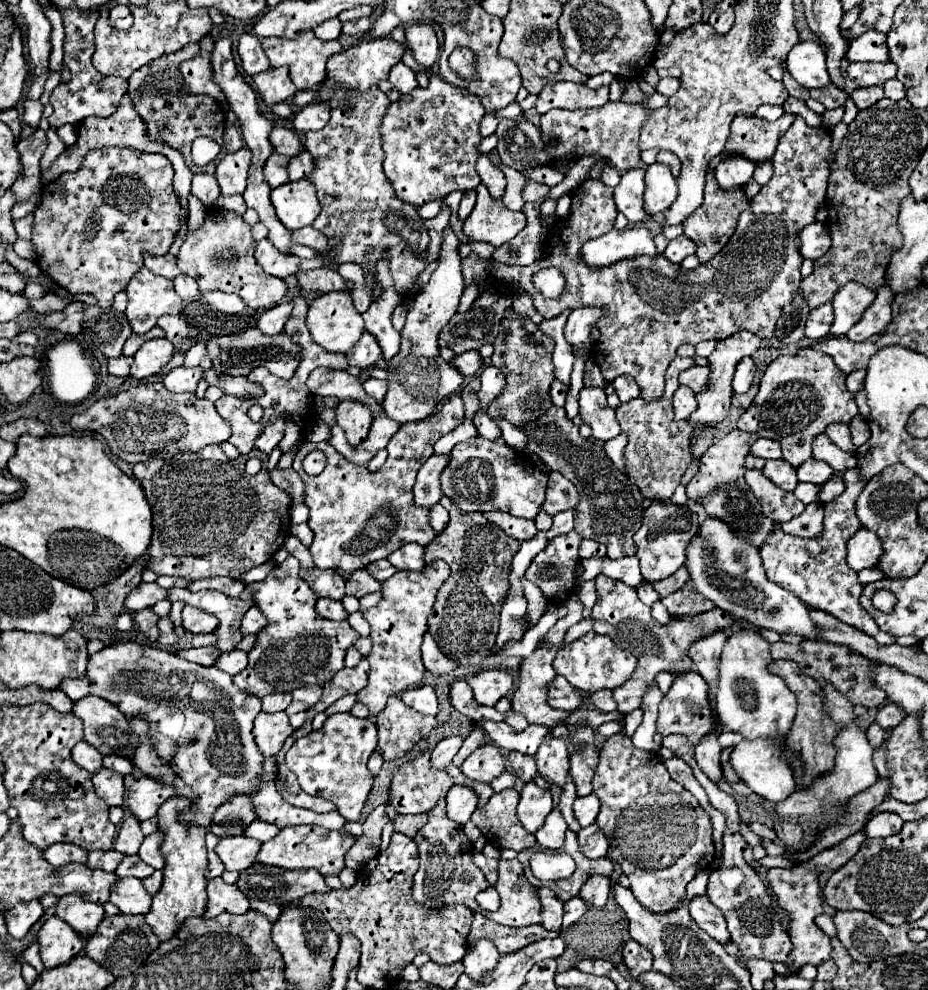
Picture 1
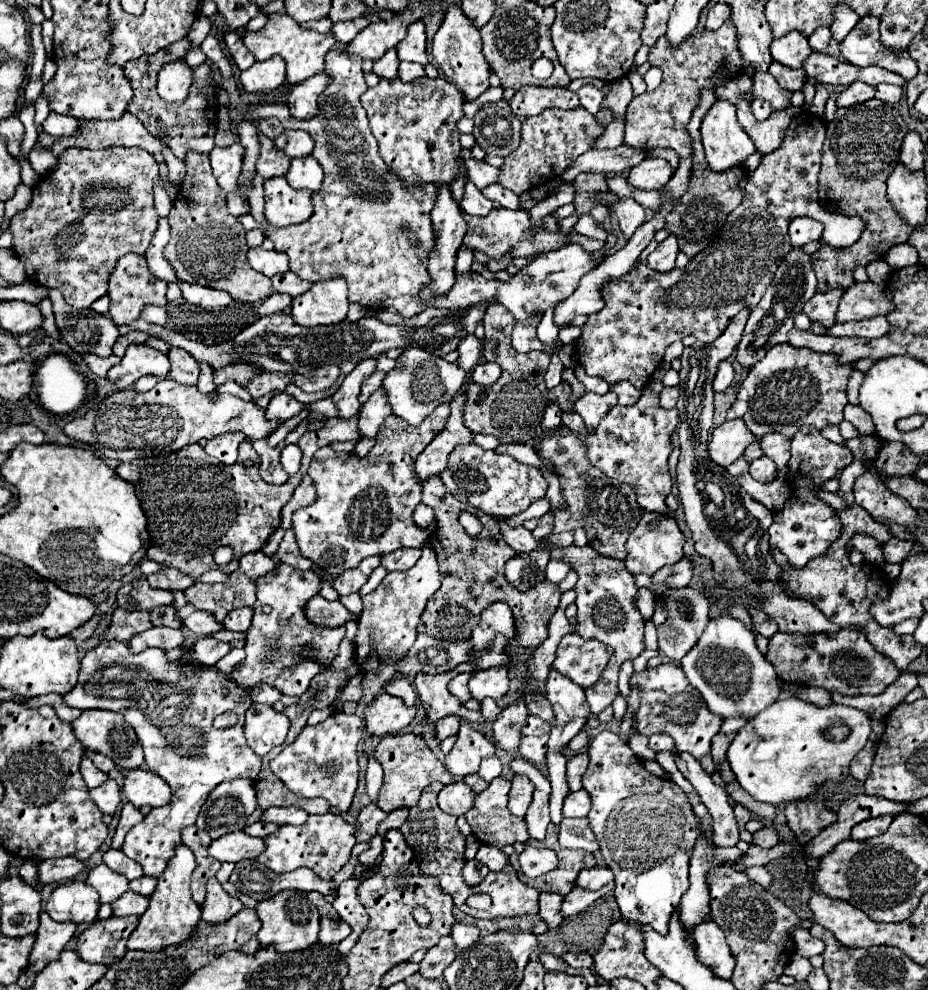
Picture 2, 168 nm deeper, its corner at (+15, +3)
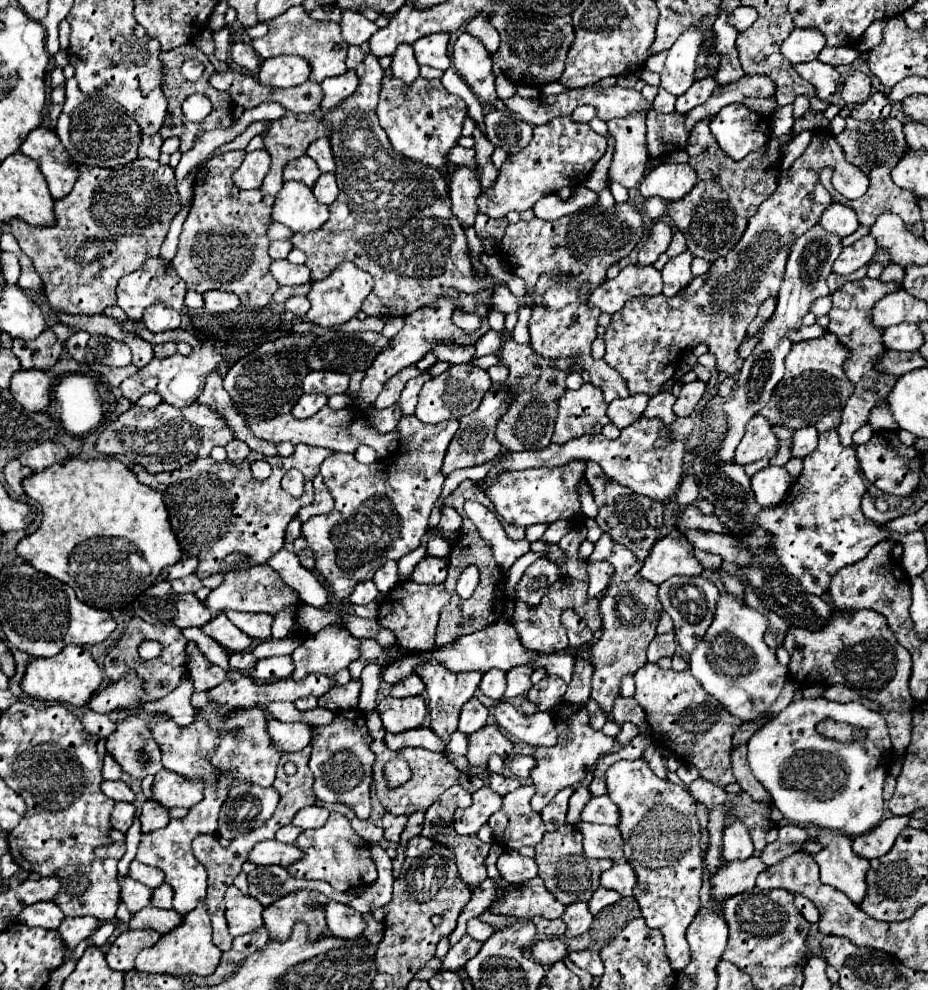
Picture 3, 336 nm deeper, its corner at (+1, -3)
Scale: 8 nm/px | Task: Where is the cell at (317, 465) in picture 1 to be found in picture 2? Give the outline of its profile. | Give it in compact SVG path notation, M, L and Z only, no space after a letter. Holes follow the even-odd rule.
M328 418L320 430L306 432L298 440L298 446L302 448L300 470L280 486L268 484L258 476L258 462L250 440L240 444L240 458L232 466L214 462L200 444L190 444L164 456L122 462L116 472L134 484L146 514L150 532L150 548L146 558L162 564L164 568L178 568L192 580L198 580L204 572L218 568L212 560L212 554L222 544L230 544L234 548L234 560L226 566L226 572L234 572L238 568L238 560L244 554L262 550L268 536L280 526L280 510L306 474L314 452L334 440L356 438L356 420ZM246 458L254 460L250 468L242 464Z

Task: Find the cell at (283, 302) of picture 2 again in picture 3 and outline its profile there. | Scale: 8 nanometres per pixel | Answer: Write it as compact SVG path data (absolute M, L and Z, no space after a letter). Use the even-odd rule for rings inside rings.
M294 296L286 300L286 308L292 310L296 316L304 316L310 310L310 302L306 296Z

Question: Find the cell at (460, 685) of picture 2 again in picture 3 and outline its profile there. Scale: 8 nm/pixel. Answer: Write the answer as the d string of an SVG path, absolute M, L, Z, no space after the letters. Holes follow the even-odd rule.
M490 670L482 676L480 682L480 690L490 696L492 700L500 700L502 698L502 690L506 690L506 672L504 670Z

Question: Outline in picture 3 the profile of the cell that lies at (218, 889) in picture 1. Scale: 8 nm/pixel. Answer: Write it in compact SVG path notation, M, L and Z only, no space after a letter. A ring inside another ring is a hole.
M236 886L226 890L226 920L234 938L260 928L264 924L262 910L262 904L258 904L252 896L242 894Z

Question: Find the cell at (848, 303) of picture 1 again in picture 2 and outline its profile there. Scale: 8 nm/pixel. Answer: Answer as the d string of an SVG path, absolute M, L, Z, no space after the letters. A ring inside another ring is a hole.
M874 282L852 284L844 290L844 296L836 312L836 322L864 320L888 312L892 312L892 302L884 286L878 286Z

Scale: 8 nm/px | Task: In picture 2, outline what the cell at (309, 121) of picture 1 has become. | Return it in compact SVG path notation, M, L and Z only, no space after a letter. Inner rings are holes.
M322 72L318 76L312 76L300 84L296 84L288 96L288 108L290 116L296 120L310 120L316 114L316 98L326 88L330 78Z

